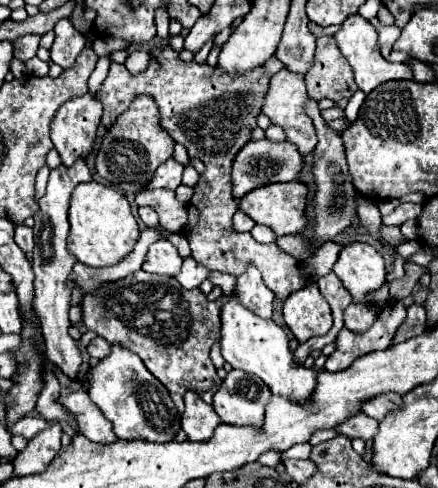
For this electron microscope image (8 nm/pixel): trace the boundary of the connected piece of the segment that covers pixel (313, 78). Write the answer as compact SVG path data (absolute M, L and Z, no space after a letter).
M333 36L317 38L315 64L305 74L305 80L313 100L331 98L333 102L339 102L343 98L349 100L357 92L353 68L349 68L349 62L341 56Z

